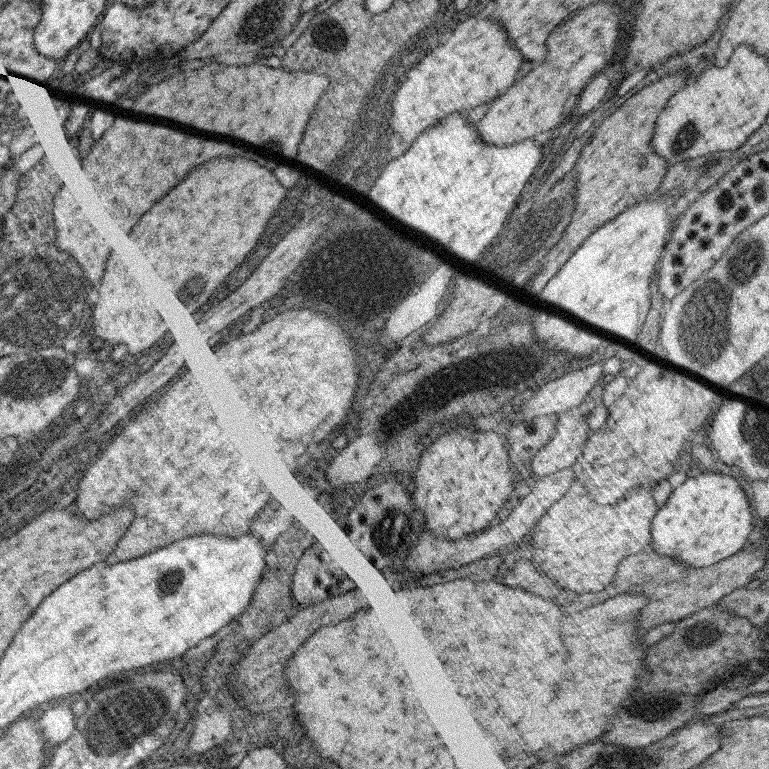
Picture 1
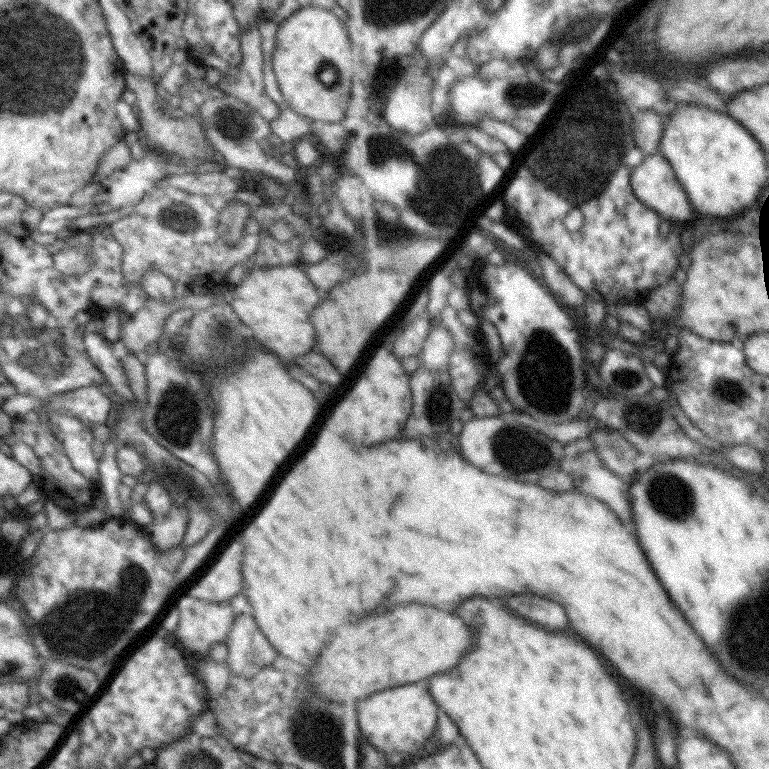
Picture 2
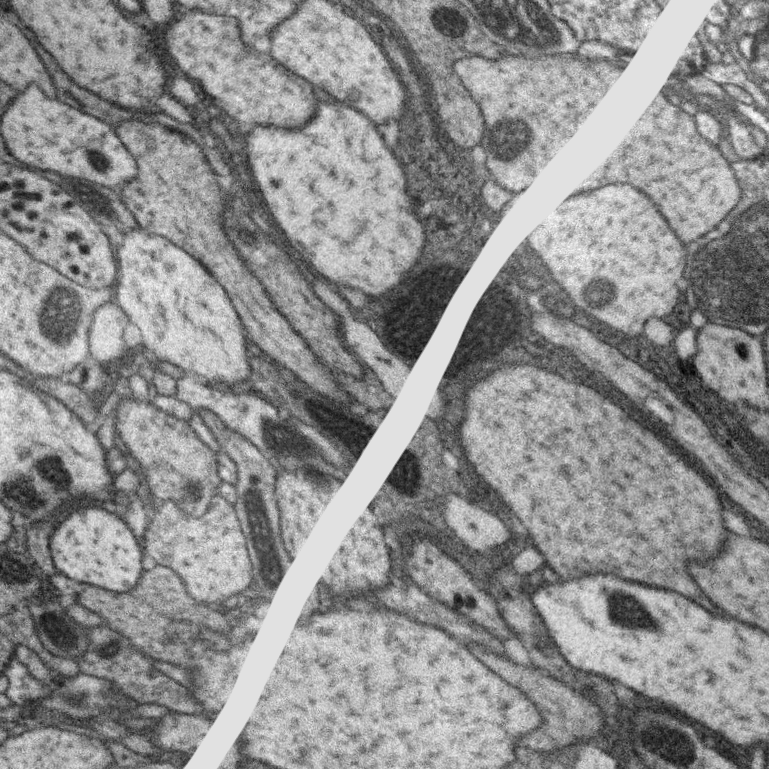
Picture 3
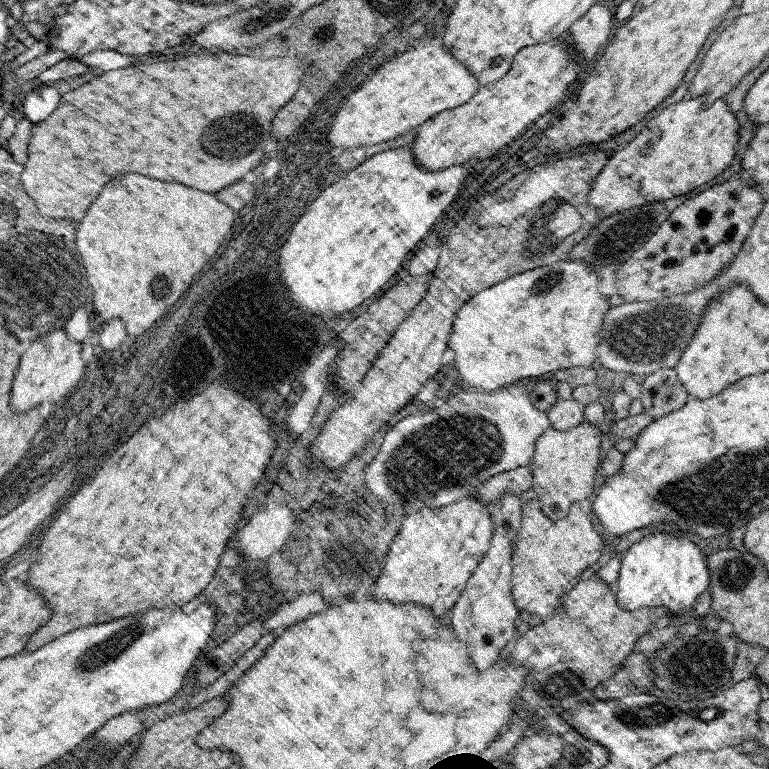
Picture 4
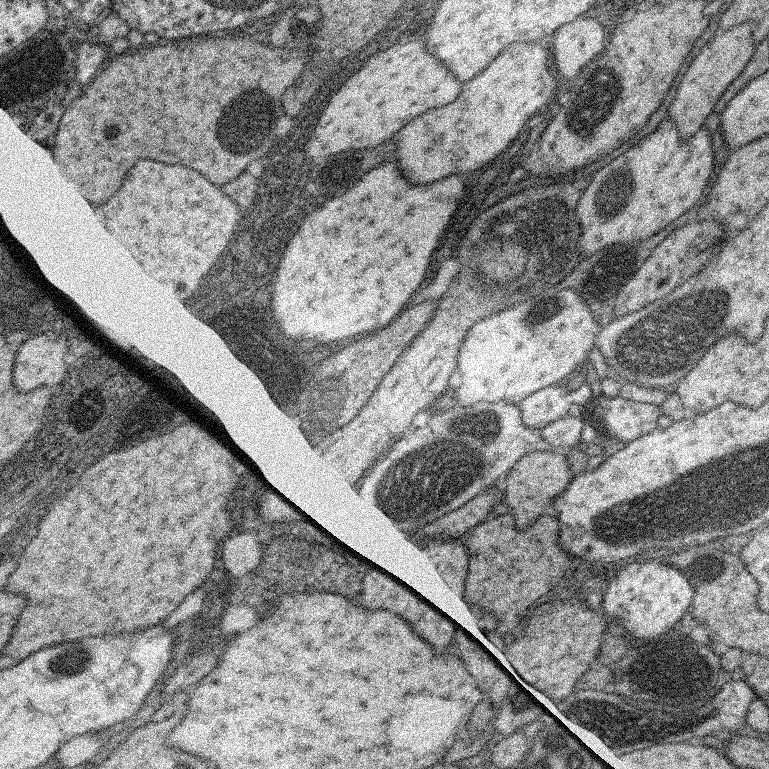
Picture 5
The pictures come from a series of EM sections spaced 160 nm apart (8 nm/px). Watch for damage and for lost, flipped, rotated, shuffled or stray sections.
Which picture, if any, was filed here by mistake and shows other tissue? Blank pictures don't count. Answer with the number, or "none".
2

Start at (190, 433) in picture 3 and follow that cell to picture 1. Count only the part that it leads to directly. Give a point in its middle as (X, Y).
(644, 435)

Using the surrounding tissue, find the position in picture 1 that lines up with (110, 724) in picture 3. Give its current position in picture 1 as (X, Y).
(679, 714)

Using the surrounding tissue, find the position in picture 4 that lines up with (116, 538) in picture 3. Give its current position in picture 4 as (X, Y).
(648, 539)

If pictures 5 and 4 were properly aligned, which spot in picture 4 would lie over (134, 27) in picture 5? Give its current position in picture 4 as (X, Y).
(85, 40)

